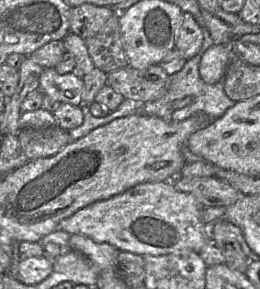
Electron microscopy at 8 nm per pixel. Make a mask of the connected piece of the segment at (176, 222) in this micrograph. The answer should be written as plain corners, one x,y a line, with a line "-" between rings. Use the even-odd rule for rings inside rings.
171,181
145,182
78,210
61,220
58,229
141,256
172,254
182,250
199,253
211,237
200,217
201,208
193,195
176,189

